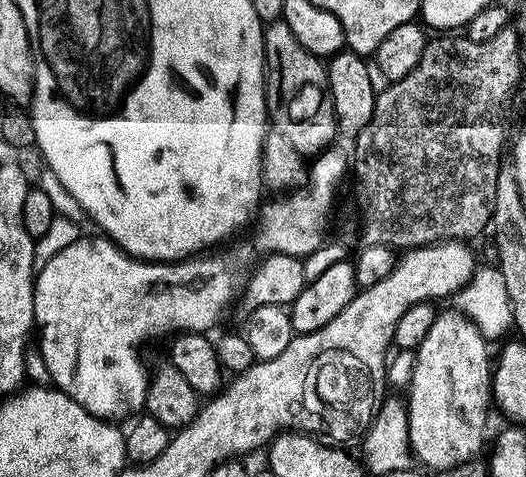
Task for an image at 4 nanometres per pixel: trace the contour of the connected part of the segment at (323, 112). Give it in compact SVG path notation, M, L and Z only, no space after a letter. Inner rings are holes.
M280 19L277 20L274 23L268 24L264 28L265 36L263 37L263 57L265 58L265 109L267 112L267 119L268 122L271 124L272 130L278 131L279 133L283 133L283 137L287 137L291 141L291 145L295 145L295 149L299 149L299 153L306 157L313 157L316 156L318 153L324 151L326 148L330 146L334 141L332 141L333 138L338 138L339 132L337 130L337 115L335 112L333 112L333 102L331 101L331 93L329 92L329 73L326 67L326 64L322 62L318 56L313 55L311 52L309 52L307 49L303 49L303 45L299 45L299 37L295 37L295 33L291 33L291 25L287 25L284 20Z

